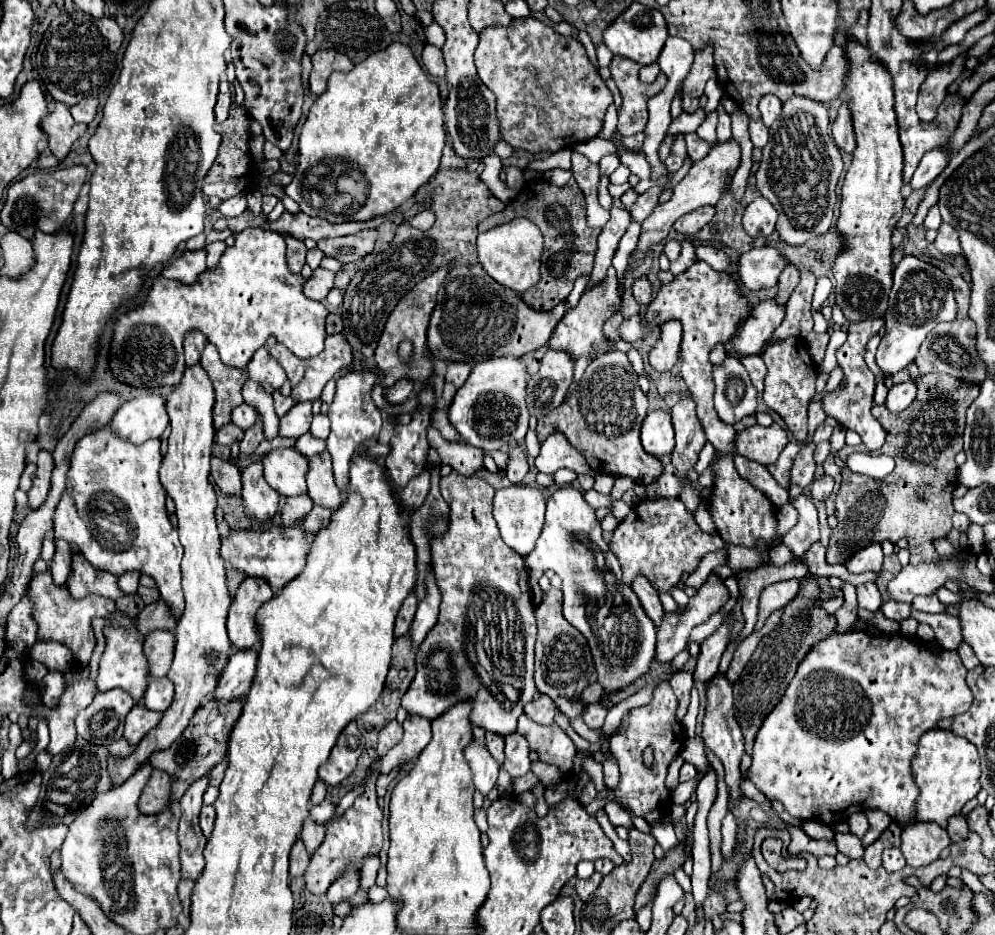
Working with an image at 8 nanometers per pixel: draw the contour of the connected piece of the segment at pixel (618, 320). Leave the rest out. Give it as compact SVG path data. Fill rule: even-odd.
M621 312L616 313L611 319L609 319L603 328L604 334L613 341L621 340L619 337L619 325L623 322L624 318Z

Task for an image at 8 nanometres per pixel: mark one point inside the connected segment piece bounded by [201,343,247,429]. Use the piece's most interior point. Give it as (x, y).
(227, 381)

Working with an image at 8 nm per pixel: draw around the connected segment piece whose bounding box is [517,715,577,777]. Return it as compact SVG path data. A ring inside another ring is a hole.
M521 715L517 731L521 735L525 735L531 751L537 751L537 757L543 763L555 765L555 767L563 769L563 773L567 773L567 777L571 777L571 767L573 767L573 757L577 753L577 747L571 741L571 737L557 723L543 727L543 725L531 721L527 715Z

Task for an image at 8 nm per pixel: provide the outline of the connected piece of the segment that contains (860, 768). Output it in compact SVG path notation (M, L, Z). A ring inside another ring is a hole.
M849 631L843 635L831 635L825 641L821 641L819 645L815 645L815 649L811 649L811 653L805 657L805 661L799 665L793 681L789 683L783 699L779 701L779 705L765 717L757 737L755 737L755 749L753 749L753 765L749 769L749 773L743 779L749 779L755 783L755 787L767 795L769 799L779 799L785 809L789 811L791 817L799 817L799 819L815 819L821 821L825 825L835 825L837 821L847 819L853 813L859 811L867 811L867 809L881 809L885 811L893 821L897 823L907 823L911 819L915 819L915 801L917 801L917 785L913 781L913 773L911 773L911 759L917 751L917 741L919 737L929 731L935 729L939 719L945 717L955 717L965 713L971 703L973 703L973 695L965 683L965 675L967 669L963 667L957 651L941 651L941 653L931 653L933 649L927 647L925 643L917 643L909 637L899 635L869 635L865 631Z

